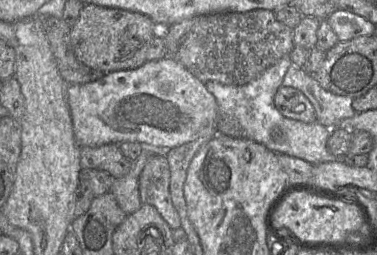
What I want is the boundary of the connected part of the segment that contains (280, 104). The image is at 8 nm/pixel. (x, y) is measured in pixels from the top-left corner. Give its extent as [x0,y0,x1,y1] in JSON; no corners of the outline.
[274,86,317,123]

